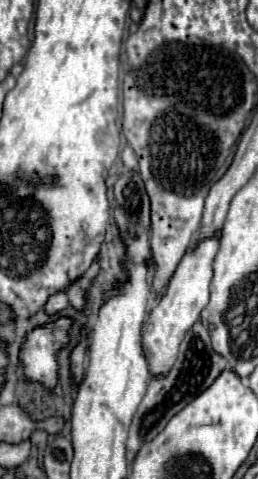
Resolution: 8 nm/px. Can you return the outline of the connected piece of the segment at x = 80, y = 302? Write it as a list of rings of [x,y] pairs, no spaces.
[[[96,256],[94,262],[92,262],[92,266],[90,266],[74,284],[70,284],[70,288],[68,288],[68,298],[70,298],[70,304],[72,304],[74,310],[80,312],[80,310],[86,308],[86,304],[88,304],[88,300],[86,300],[86,290],[92,286],[98,270],[100,270],[100,264],[98,264],[98,256]]]

